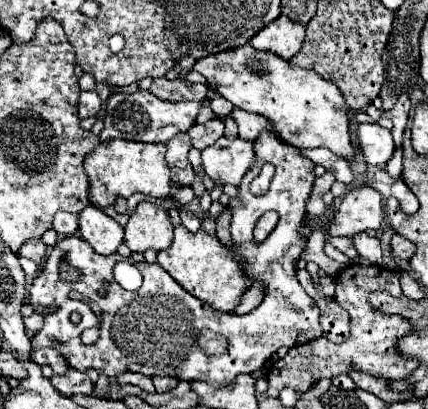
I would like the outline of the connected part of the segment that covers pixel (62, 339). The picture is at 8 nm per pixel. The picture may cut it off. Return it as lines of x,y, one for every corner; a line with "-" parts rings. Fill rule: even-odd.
263,130
257,136
257,140
253,142
253,152
255,162
239,184
239,196
231,198
229,202
229,210
233,212
231,236
235,242
235,248
229,250
235,256
245,258
243,268
253,282
267,284
267,294
253,312
243,316
233,312
219,312
197,300
187,290
183,290
165,270
161,270
159,264
149,262
137,264
137,268
143,274
141,288
137,292
127,292
113,278
113,266
117,260
121,260
119,254
99,256
83,238
71,236
63,238
53,246
47,262
43,264
41,274
31,284
29,306
45,316
43,328
31,340
31,350
51,346
59,350
69,364
83,364
83,372
93,368
107,378
117,378
119,374
129,370
151,378
171,376
177,380
191,382
203,380
209,382
211,386
223,388
229,386
239,374
253,374
255,370
259,370
265,364
265,360
269,360
281,346
299,346
323,336
317,304
295,278
297,258
303,252
303,246
307,244
307,240
301,238
297,230
307,212
305,202
313,188
315,164
309,158
301,156
297,148
281,142
281,138
273,134
273,130
-
265,162
271,162
275,166
271,188
265,196
253,196
249,192
249,184
255,176
259,176
261,166
-
267,210
275,210
279,214
279,226
273,230
273,234
269,234
269,238
263,244
257,244
253,242
253,228
255,222
-
63,256
69,266
81,272
81,278
77,282
67,282
59,278
59,264
-
99,288
107,290
105,298
99,296
-
71,290
85,294
85,298
69,300
67,294
-
89,300
103,310
103,320
99,324
101,336
93,346
85,346
81,342
81,332
85,328
97,326
99,322
93,310
89,308
-
53,302
61,304
61,308
55,314
45,314
45,306
-
71,312
81,312
83,316
83,320
77,326
69,320
-
205,328
217,330
221,332
221,336
227,338
225,352
217,356
209,356
205,352
201,354
197,342
193,342
189,346
189,352
185,354
185,330

